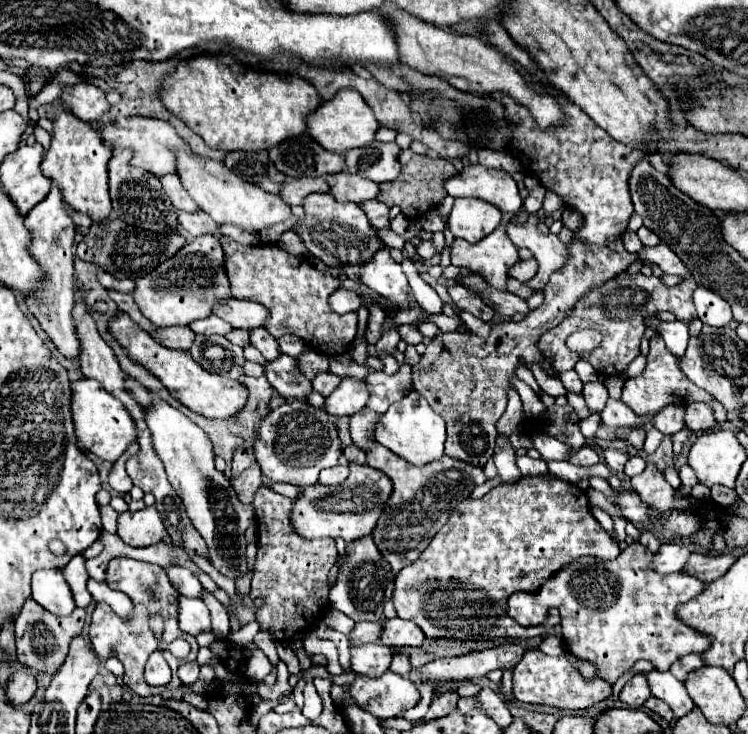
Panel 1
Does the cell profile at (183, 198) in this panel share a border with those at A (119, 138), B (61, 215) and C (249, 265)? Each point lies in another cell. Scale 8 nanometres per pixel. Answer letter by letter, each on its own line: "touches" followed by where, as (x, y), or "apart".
A: touches (168, 173)
B: apart
C: apart

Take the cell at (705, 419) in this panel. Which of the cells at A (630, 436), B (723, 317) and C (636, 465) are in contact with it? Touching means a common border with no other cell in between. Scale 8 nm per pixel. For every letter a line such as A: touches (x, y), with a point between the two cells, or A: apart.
A: apart
B: apart
C: apart

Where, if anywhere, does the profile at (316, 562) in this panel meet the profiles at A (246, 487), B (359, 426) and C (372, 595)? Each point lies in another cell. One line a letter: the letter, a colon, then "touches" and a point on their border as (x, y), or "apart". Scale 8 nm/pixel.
A: touches (254, 493)
B: apart
C: touches (328, 596)

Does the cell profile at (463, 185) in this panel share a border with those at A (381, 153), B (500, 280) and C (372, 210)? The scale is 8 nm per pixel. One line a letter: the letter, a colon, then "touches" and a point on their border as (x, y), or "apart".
A: apart
B: touches (510, 213)
C: apart

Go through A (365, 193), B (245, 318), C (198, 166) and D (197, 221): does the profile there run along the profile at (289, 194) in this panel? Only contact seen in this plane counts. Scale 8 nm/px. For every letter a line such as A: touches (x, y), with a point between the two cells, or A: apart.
A: touches (328, 184)
B: apart
C: touches (285, 201)
D: apart

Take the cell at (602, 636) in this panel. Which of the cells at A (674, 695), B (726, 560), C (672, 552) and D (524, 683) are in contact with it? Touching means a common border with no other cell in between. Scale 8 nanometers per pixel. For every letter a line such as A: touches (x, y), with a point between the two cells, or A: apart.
A: touches (661, 670)
B: touches (697, 577)
C: touches (663, 573)
D: touches (605, 680)

